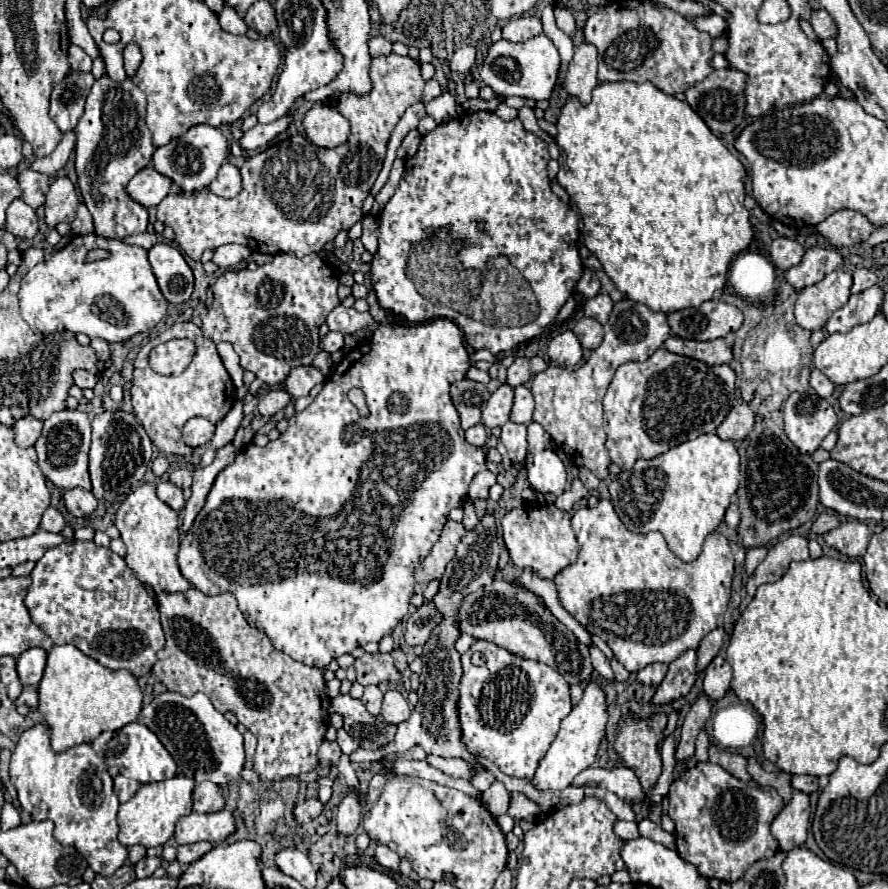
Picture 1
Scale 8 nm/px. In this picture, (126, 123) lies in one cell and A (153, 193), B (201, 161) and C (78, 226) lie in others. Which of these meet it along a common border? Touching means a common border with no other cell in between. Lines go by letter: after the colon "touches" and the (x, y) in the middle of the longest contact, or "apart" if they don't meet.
A: touches (129, 193)
B: touches (151, 156)
C: touches (90, 214)

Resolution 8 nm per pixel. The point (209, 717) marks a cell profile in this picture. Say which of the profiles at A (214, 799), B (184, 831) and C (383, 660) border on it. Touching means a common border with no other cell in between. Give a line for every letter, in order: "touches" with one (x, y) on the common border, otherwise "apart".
A: touches (209, 781)
B: apart
C: apart

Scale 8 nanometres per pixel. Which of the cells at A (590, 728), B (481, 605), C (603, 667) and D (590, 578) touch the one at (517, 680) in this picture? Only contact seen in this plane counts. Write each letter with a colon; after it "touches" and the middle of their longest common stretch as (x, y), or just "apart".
A: touches (551, 742)
B: touches (526, 658)
C: apart
D: apart

